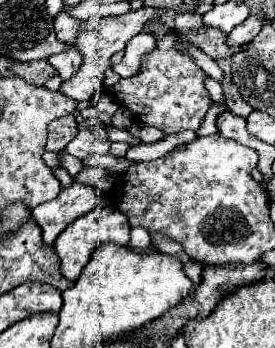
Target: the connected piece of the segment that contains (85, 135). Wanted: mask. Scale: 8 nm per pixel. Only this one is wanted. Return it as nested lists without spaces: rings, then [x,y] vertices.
[[[86,128],[76,134],[76,138],[66,146],[66,152],[76,158],[88,158],[92,154],[108,154],[110,150],[108,134],[102,128]]]

